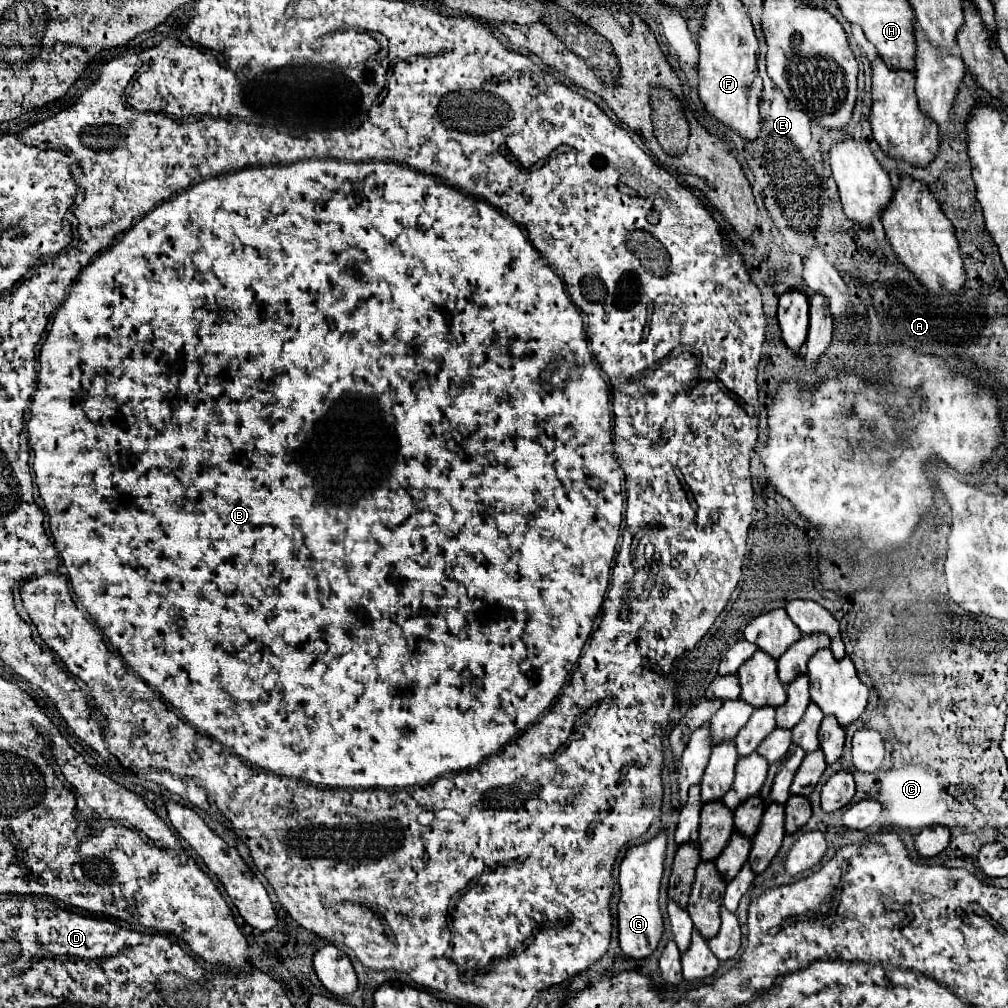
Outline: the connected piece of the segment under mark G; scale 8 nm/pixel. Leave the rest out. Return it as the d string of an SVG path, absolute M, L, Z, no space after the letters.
M666 831L648 843L630 847L620 863L620 901L618 901L618 939L620 949L630 959L644 959L654 953L662 937L664 925L658 907L658 889L664 873L664 855L666 855Z

